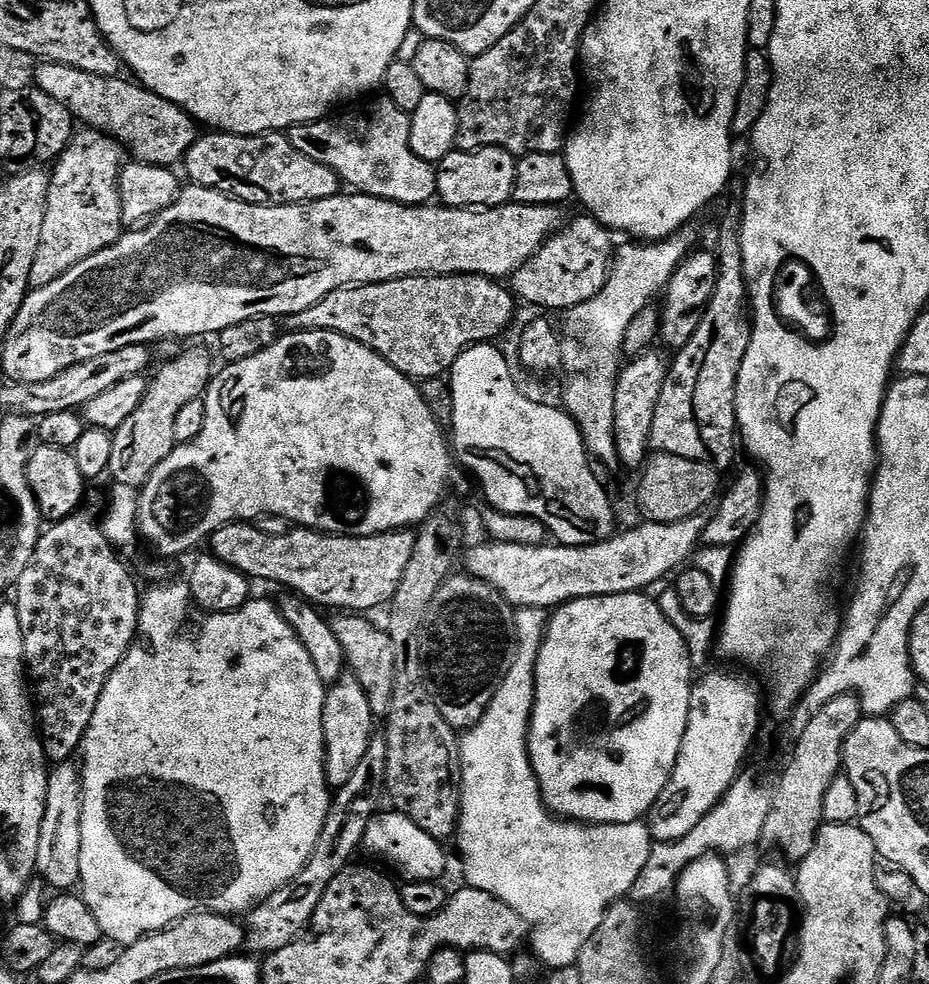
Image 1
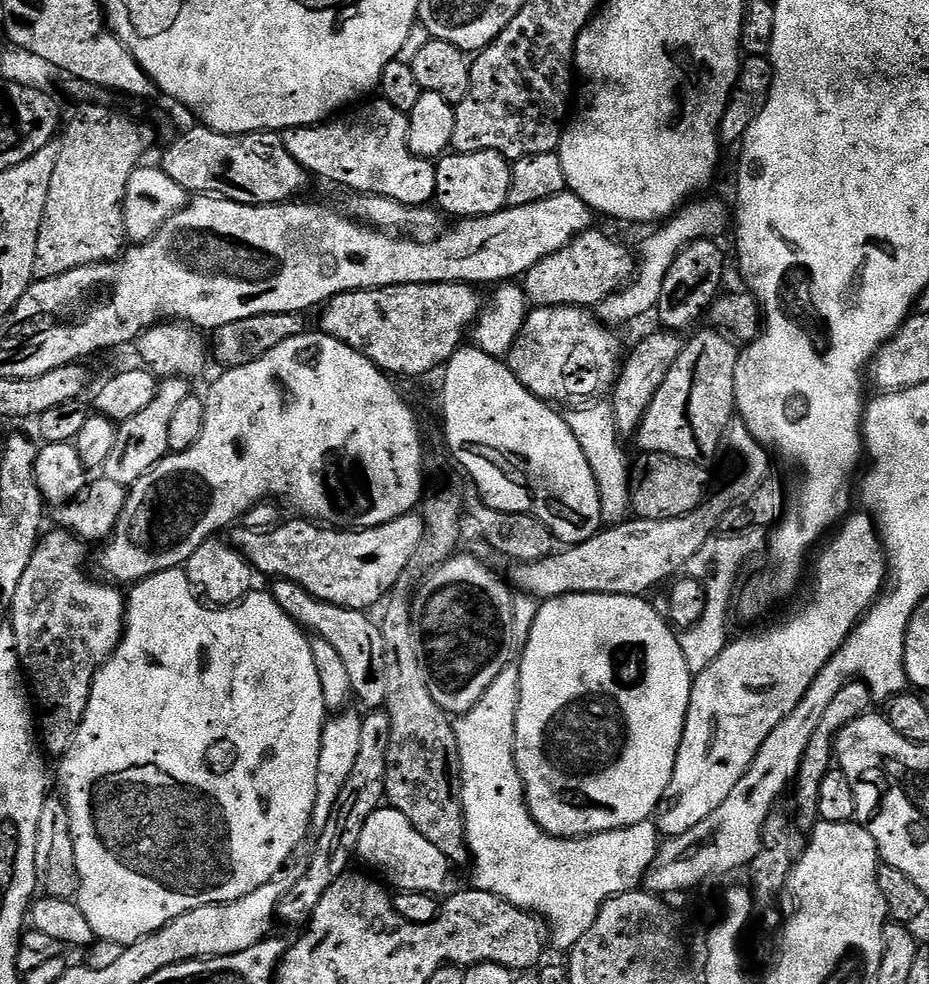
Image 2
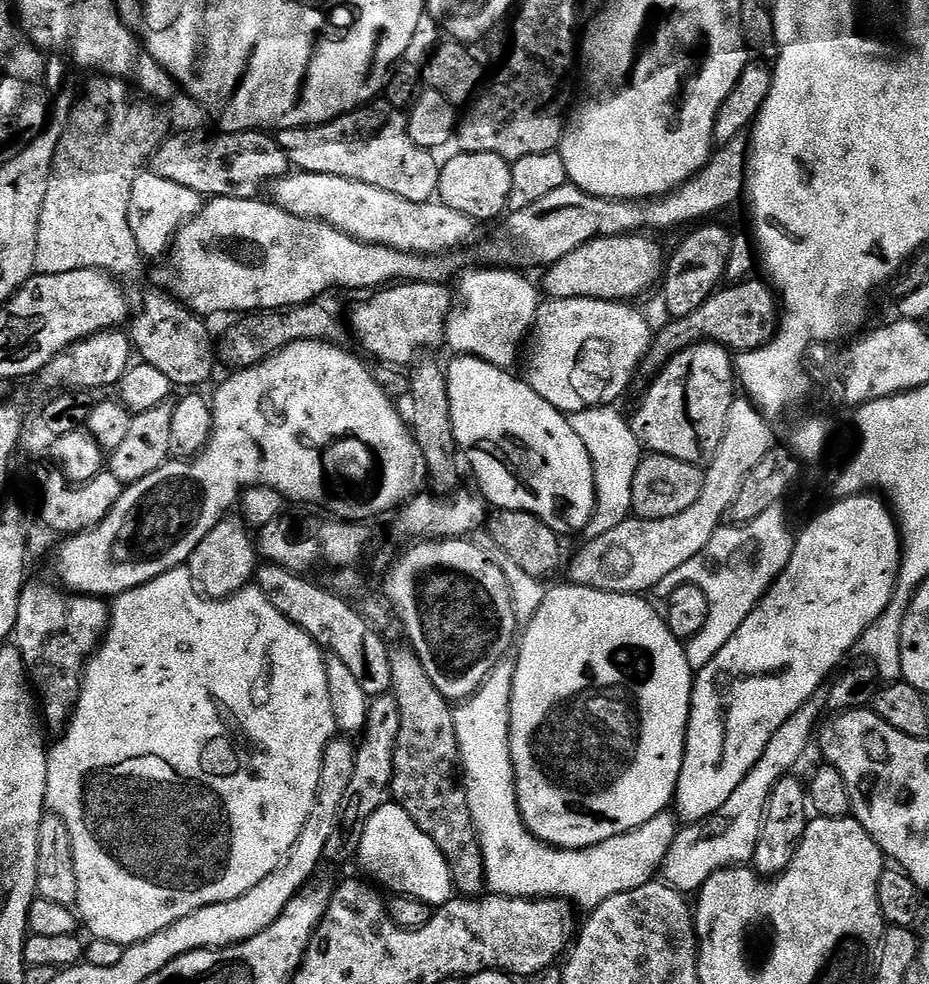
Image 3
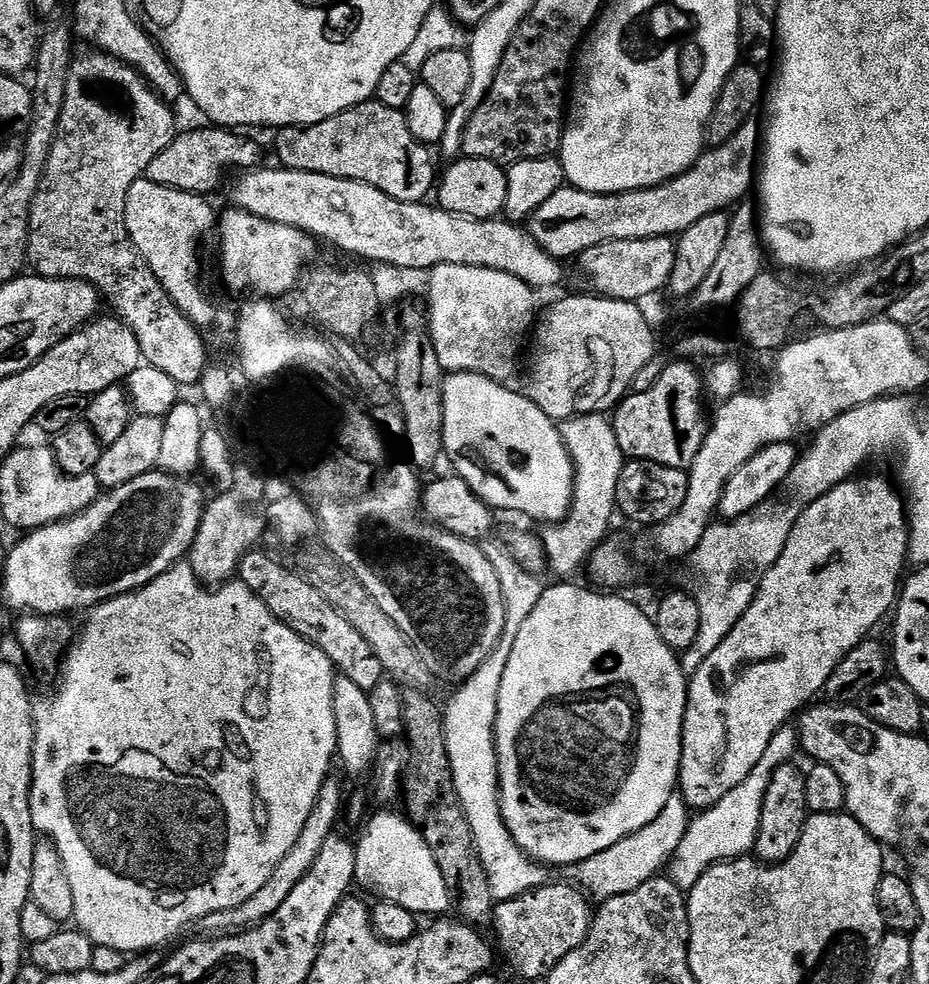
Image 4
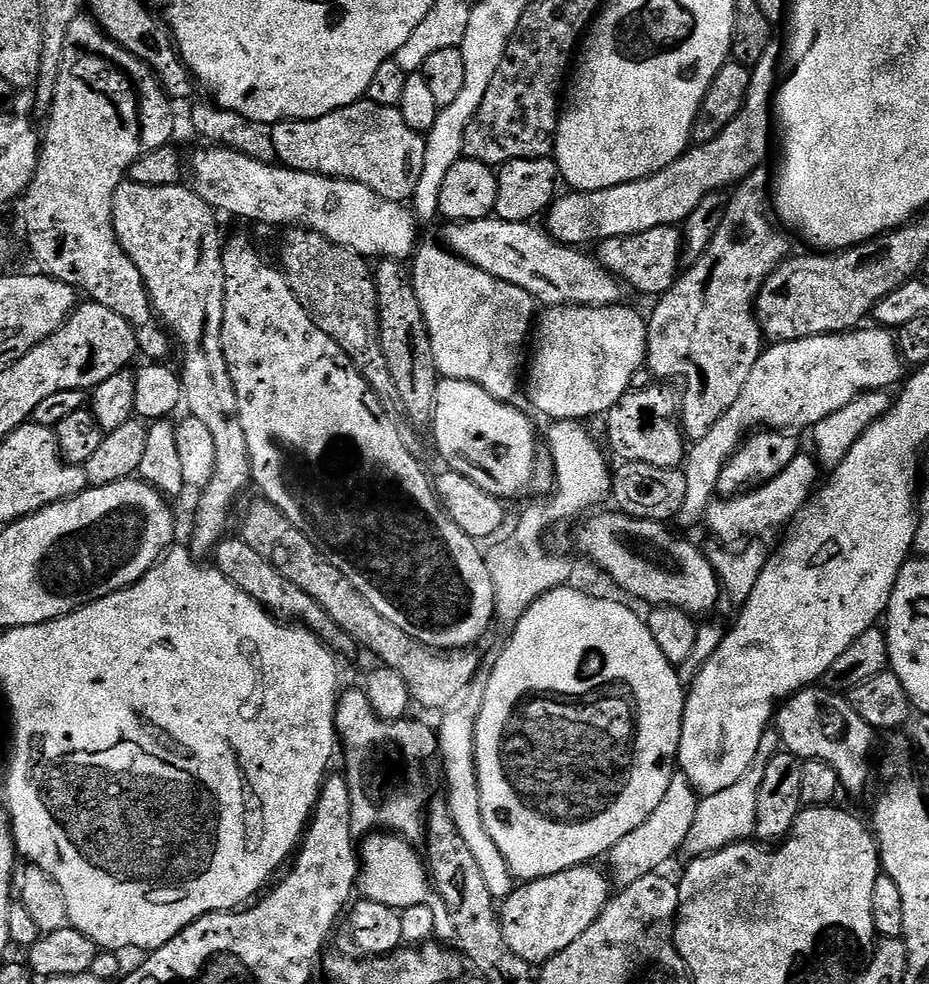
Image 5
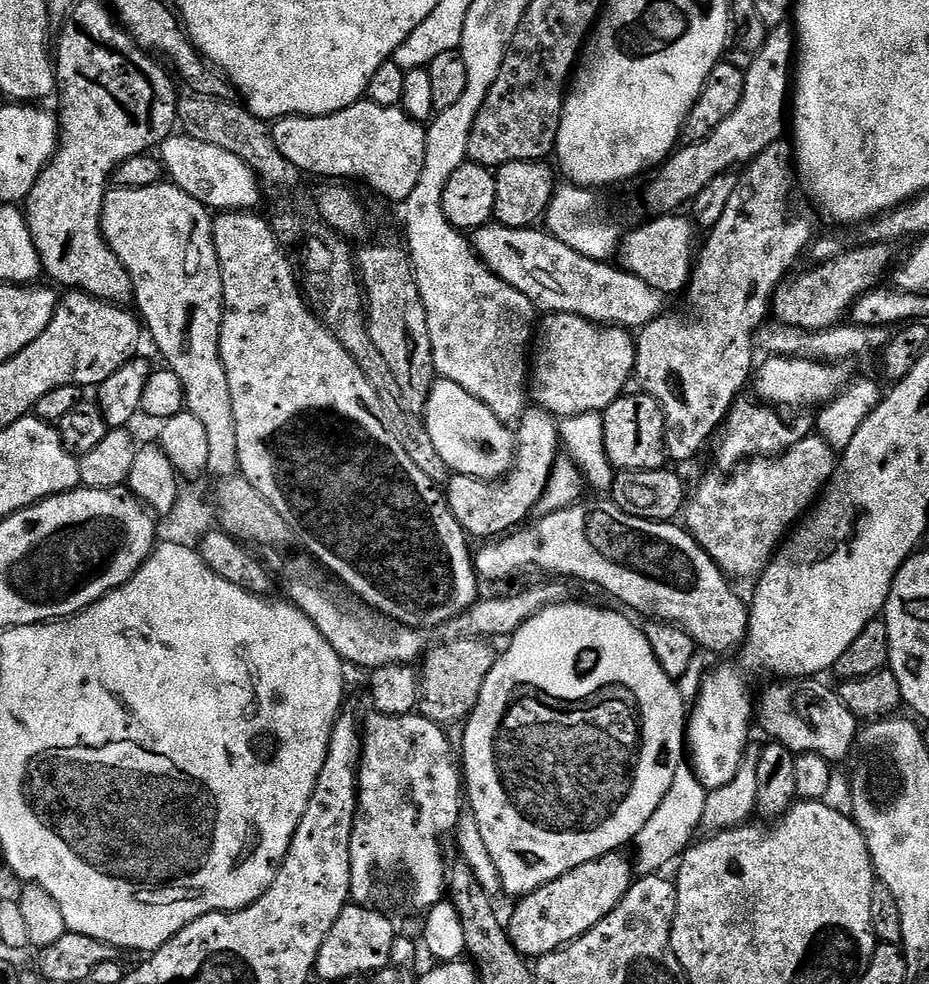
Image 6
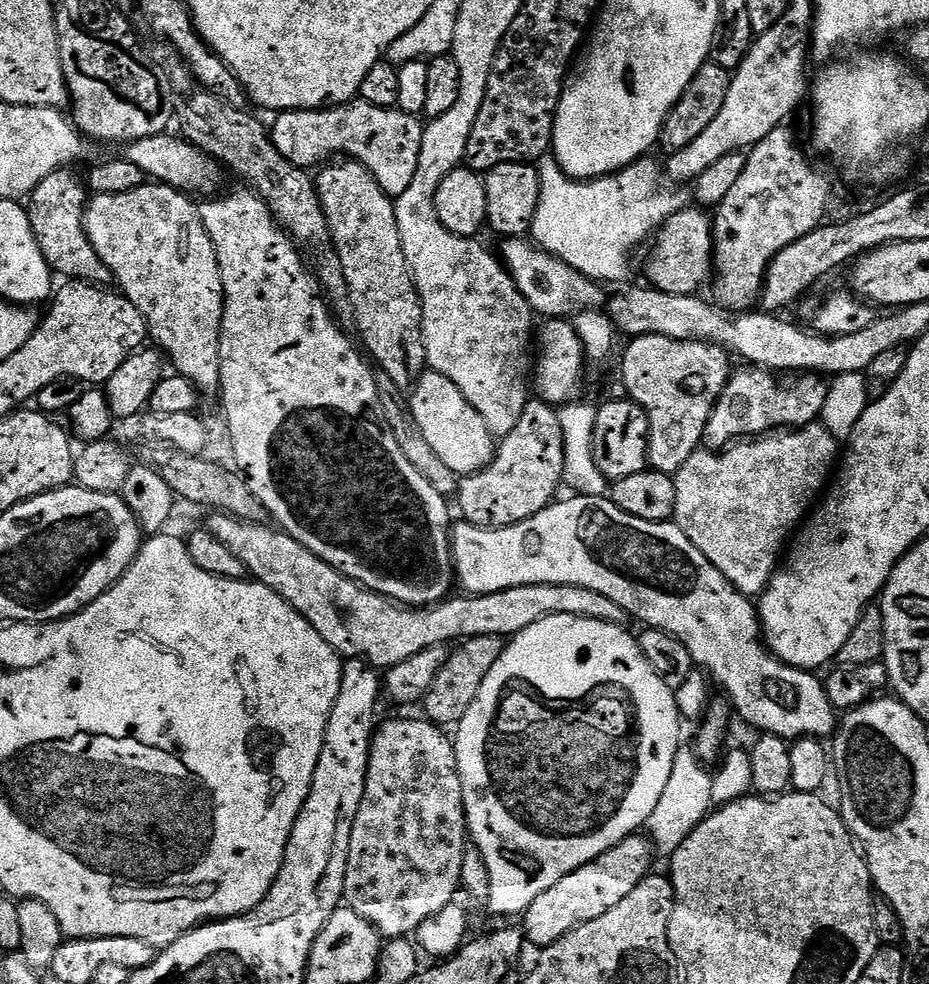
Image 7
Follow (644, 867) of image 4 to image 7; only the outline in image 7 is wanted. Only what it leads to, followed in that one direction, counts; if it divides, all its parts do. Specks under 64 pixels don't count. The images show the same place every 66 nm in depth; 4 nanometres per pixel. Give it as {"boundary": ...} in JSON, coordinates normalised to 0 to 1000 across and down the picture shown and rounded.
{"boundary":[[[734,762],[726,770],[726,783],[717,795],[717,803],[708,819],[704,819],[704,827],[700,827],[695,838],[696,849],[702,855],[703,863],[710,866],[715,872],[722,871],[723,867],[743,852],[743,848],[767,824],[766,791],[767,786],[761,785],[759,773],[749,767],[748,763]]]}

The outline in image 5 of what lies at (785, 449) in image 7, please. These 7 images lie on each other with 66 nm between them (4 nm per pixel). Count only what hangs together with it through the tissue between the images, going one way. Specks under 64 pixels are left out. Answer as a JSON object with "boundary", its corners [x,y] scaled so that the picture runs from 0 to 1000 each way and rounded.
{"boundary":[[[860,461],[854,465],[850,474],[839,477],[830,486],[823,487],[819,496],[814,496],[802,504],[792,504],[789,508],[767,507],[760,521],[760,534],[762,533],[763,539],[779,555],[797,555],[811,547],[822,547],[818,545],[833,540],[834,537],[843,538],[859,523],[879,495],[884,487],[883,480],[885,481],[885,476],[877,462]]]}

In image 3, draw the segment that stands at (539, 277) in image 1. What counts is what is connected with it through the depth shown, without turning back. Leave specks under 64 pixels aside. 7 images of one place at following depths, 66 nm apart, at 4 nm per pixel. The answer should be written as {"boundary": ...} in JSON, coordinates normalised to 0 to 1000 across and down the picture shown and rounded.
{"boundary":[[[698,238],[653,240],[652,242],[642,242],[631,246],[631,250],[622,250],[622,254],[618,254],[615,258],[609,258],[609,262],[589,269],[587,276],[590,277],[586,280],[586,293],[583,289],[584,300],[593,304],[631,303],[668,307],[684,306],[684,301],[691,300],[696,293],[702,293],[705,289],[707,292],[715,275],[717,258],[710,254],[709,250],[701,242],[703,243]]]}

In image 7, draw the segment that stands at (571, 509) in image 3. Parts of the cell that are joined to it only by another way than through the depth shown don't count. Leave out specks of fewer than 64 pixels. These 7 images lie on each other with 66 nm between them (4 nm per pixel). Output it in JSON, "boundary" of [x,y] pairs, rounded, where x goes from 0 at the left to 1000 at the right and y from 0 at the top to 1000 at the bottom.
{"boundary":[[[464,376],[457,377],[448,387],[441,401],[441,418],[448,432],[454,437],[454,445],[463,449],[467,461],[471,461],[471,465],[476,465],[476,470],[480,470],[484,478],[502,485],[524,476],[532,462],[530,438],[525,436],[515,417],[510,417],[510,413],[506,413],[504,405],[495,399],[493,392],[484,388],[484,384]]]}

